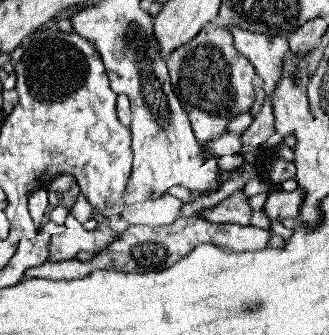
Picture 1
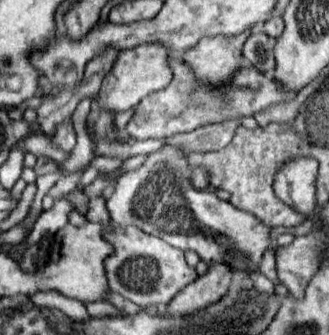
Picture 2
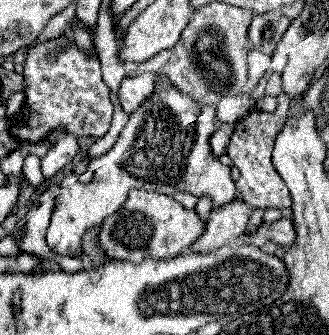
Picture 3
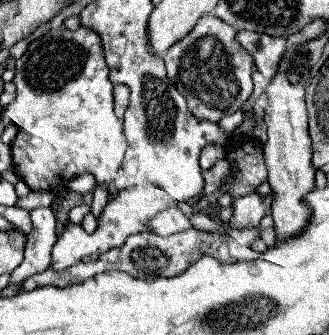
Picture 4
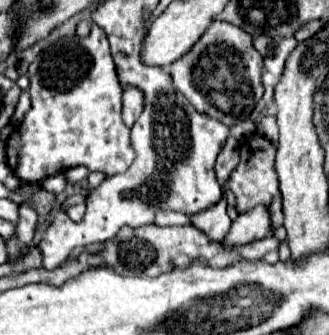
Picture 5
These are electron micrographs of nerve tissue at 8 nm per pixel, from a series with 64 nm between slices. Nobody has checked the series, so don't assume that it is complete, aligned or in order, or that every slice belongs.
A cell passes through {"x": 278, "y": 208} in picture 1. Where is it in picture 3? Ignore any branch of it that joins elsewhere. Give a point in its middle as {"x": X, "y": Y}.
{"x": 231, "y": 221}

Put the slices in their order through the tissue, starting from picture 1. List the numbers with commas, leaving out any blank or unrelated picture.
1, 4, 5, 3, 2

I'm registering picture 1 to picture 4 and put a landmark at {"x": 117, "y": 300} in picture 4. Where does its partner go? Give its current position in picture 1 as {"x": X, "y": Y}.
{"x": 114, "y": 295}

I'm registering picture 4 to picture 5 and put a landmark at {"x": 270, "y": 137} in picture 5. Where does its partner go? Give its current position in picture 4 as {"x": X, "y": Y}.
{"x": 256, "y": 133}

